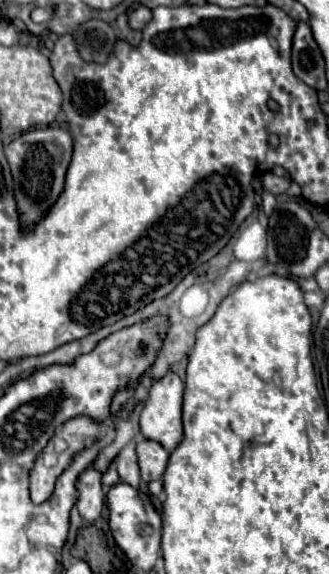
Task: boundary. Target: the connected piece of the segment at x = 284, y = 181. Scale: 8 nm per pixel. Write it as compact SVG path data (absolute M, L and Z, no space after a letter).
M267 172L263 174L263 188L267 192L273 192L273 194L285 194L287 188L291 184L291 178L289 176L275 176L273 172Z

